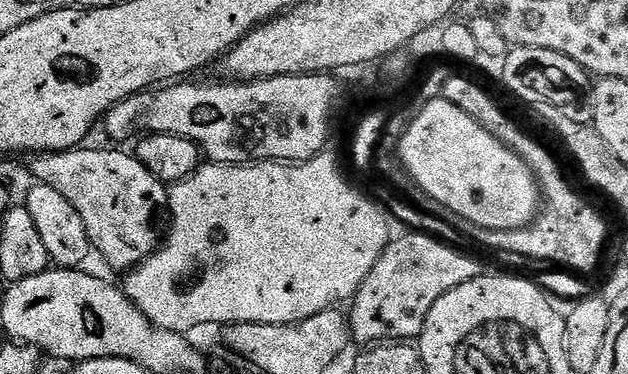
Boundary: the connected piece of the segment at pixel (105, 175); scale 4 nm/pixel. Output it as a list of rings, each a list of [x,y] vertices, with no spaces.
[[[88,145],[69,151],[49,151],[34,156],[31,163],[32,180],[44,183],[69,201],[77,213],[81,213],[81,221],[85,221],[85,229],[89,233],[92,248],[115,271],[126,273],[139,263],[145,262],[159,246],[169,223],[167,206],[168,188],[134,154],[123,151],[94,151]]]

